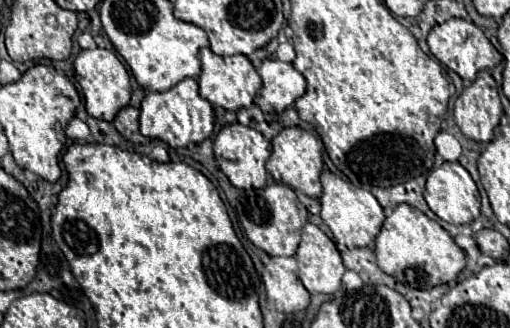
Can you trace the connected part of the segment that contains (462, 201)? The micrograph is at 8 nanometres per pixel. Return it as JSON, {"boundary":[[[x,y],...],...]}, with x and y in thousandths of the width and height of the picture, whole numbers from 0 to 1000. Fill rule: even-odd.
{"boundary":[[[867,497],[859,515],[851,515],[839,534],[835,576],[831,576],[831,607],[839,631],[871,674],[886,686],[914,686],[929,674],[941,655],[941,588],[922,540],[922,527],[902,503],[902,497]]]}

